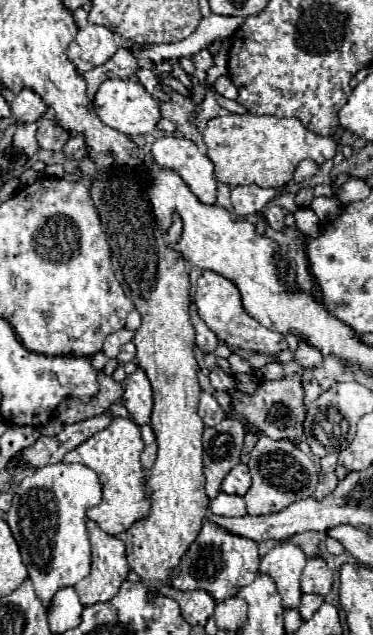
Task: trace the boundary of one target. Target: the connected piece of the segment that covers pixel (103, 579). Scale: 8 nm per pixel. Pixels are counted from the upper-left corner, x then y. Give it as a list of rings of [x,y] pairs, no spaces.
[[[88,521],[86,527],[88,527],[88,533],[90,533],[90,543],[92,543],[92,571],[90,571],[88,577],[84,577],[80,583],[76,583],[74,589],[76,589],[82,605],[94,605],[94,603],[110,601],[118,593],[120,585],[126,581],[128,563],[126,563],[122,539],[104,533],[94,521]]]

